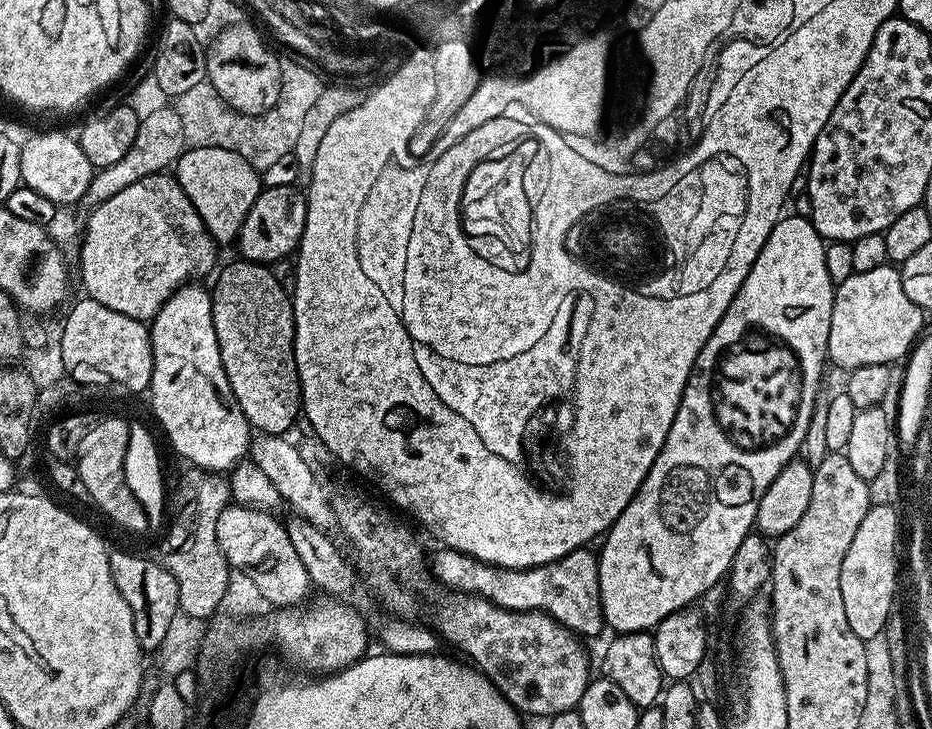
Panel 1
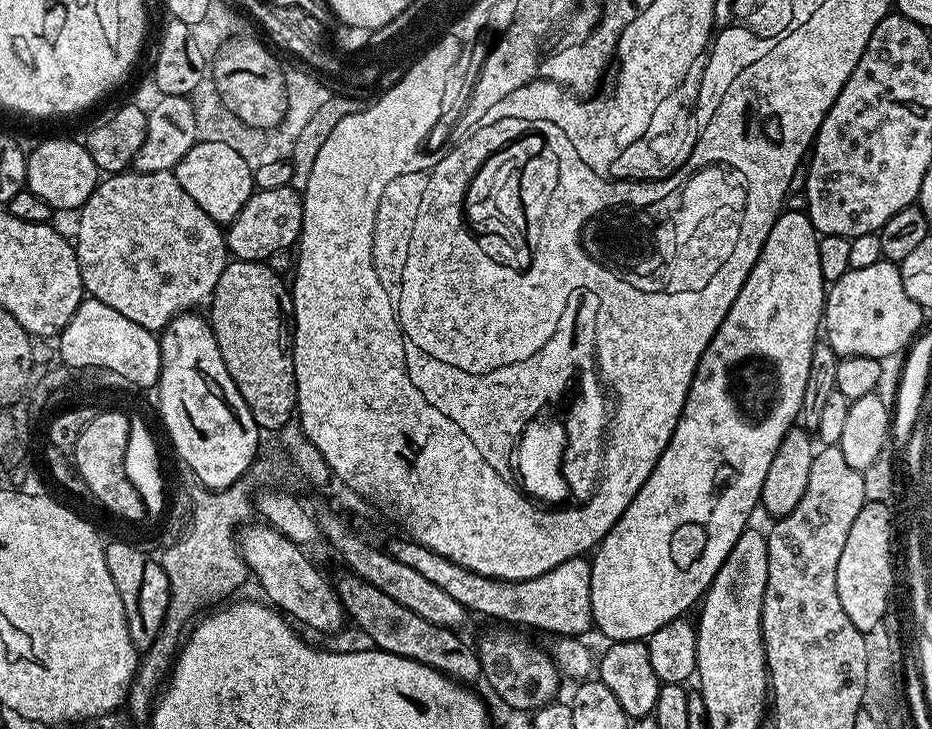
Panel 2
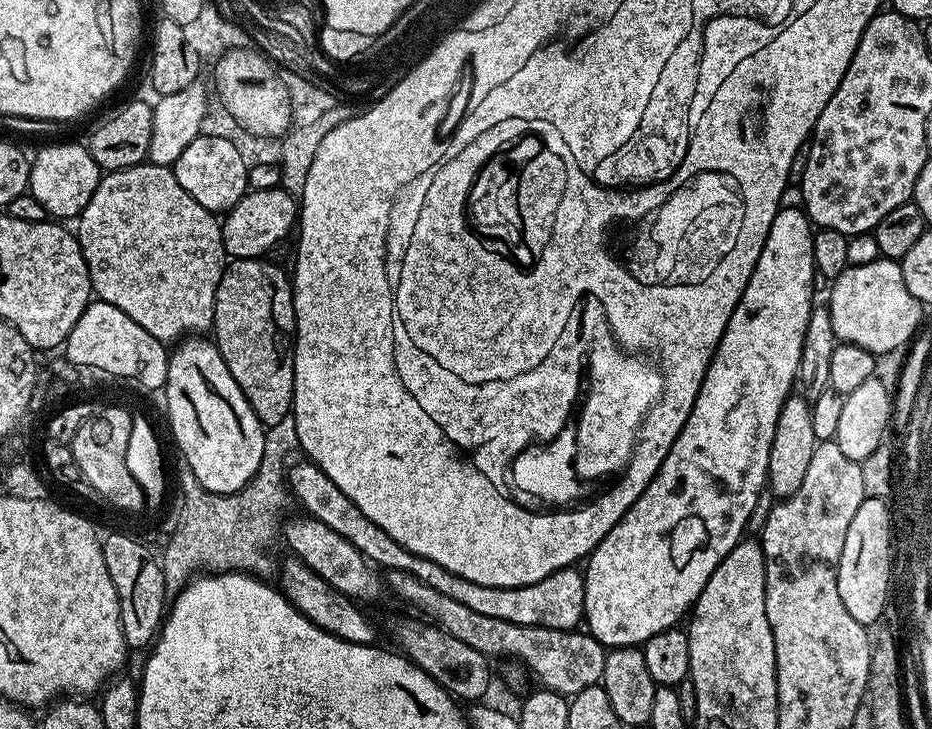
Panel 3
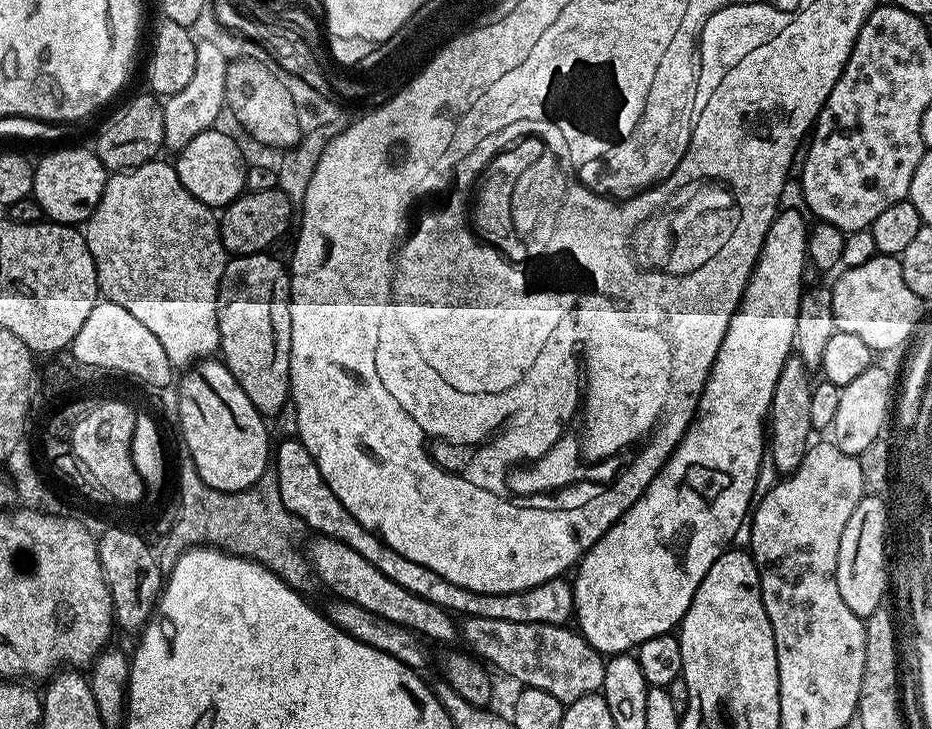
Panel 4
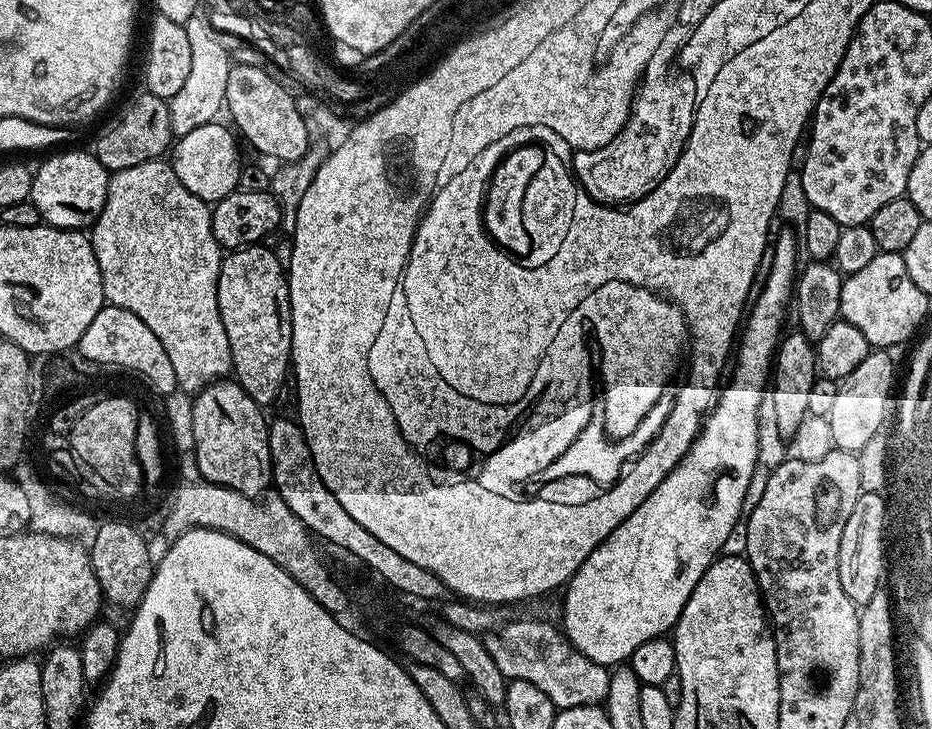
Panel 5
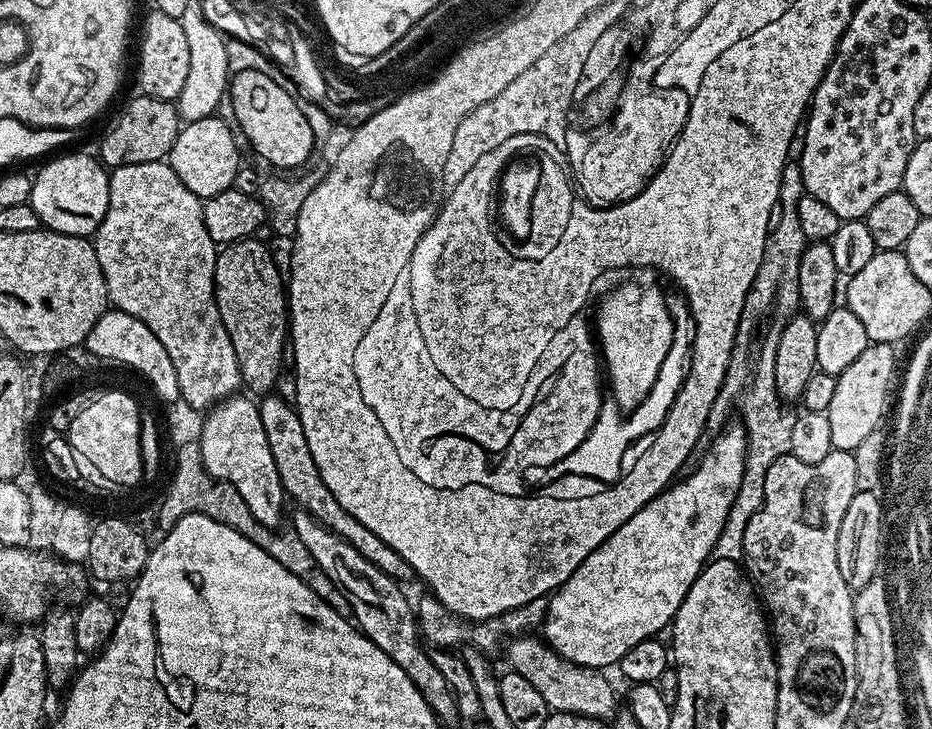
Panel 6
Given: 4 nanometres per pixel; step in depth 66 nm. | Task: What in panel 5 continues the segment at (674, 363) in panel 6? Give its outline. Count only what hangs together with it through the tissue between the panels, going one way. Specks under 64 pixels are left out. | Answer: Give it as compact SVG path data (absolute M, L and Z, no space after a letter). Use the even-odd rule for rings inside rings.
M666 390L662 393L658 402L654 403L653 409L635 427L634 432L621 440L614 440L609 437L604 432L603 417L600 414L593 415L592 420L586 422L582 434L578 434L578 438L574 438L574 442L570 442L568 449L542 473L543 479L550 481L566 478L568 475L585 475L586 478L593 479L594 482L603 486L615 484L629 461L639 456L647 448L648 443L656 437L658 430L662 430L662 422L666 422L672 409L672 398L673 393L671 391Z

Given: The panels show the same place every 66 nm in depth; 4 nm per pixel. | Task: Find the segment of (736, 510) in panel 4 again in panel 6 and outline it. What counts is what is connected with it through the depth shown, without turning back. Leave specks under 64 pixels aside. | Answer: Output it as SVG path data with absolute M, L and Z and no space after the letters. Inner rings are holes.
M729 423L713 436L716 437L708 453L688 477L685 475L669 484L653 500L646 502L646 506L642 506L642 510L638 510L630 522L622 522L622 526L618 526L618 530L614 530L614 534L610 534L602 546L587 553L577 563L574 574L570 574L566 582L551 593L542 636L559 656L587 668L608 670L611 664L612 667L619 665L626 650L638 646L638 642L643 640L659 637L660 631L663 628L665 631L671 625L691 584L708 564L718 542L718 534L722 534L722 526L726 526L734 498L742 486L748 453L748 436L743 423Z

